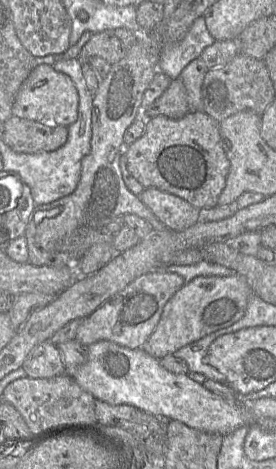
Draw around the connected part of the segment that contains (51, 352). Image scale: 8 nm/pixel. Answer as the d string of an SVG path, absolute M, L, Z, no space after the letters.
M50 340L32 349L22 368L29 378L50 378L65 373L60 351Z

